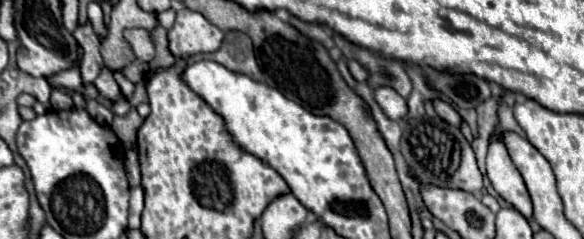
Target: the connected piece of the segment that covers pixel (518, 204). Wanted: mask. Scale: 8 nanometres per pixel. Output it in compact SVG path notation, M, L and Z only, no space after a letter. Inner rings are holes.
M496 128L490 134L486 170L488 170L488 178L494 186L494 190L508 204L512 204L524 218L530 218L532 216L532 202L530 202L526 184L522 182L522 176L518 174L516 166L512 164L512 160L508 156L500 128Z

